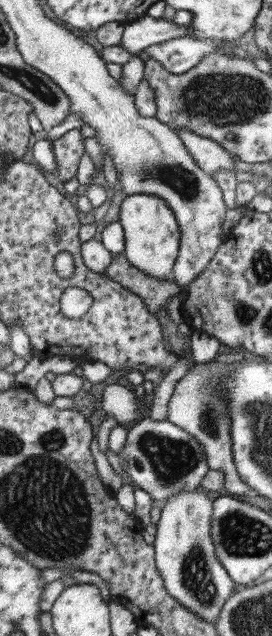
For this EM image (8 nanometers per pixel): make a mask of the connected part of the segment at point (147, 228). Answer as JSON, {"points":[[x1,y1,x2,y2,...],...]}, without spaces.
{"points":[[152,194,128,195,120,204,118,218,125,229,125,253,133,266,160,281,173,278,180,253,181,231,180,222,169,203]]}

